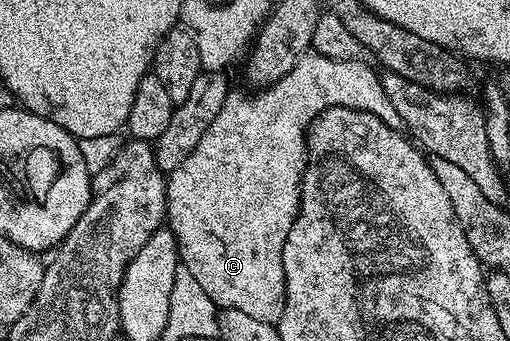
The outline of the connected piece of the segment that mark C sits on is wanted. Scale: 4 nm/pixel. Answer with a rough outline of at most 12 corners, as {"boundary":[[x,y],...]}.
{"boundary":[[359,59],[232,90],[166,176],[166,226],[216,308],[278,324],[307,128],[403,127]]}

